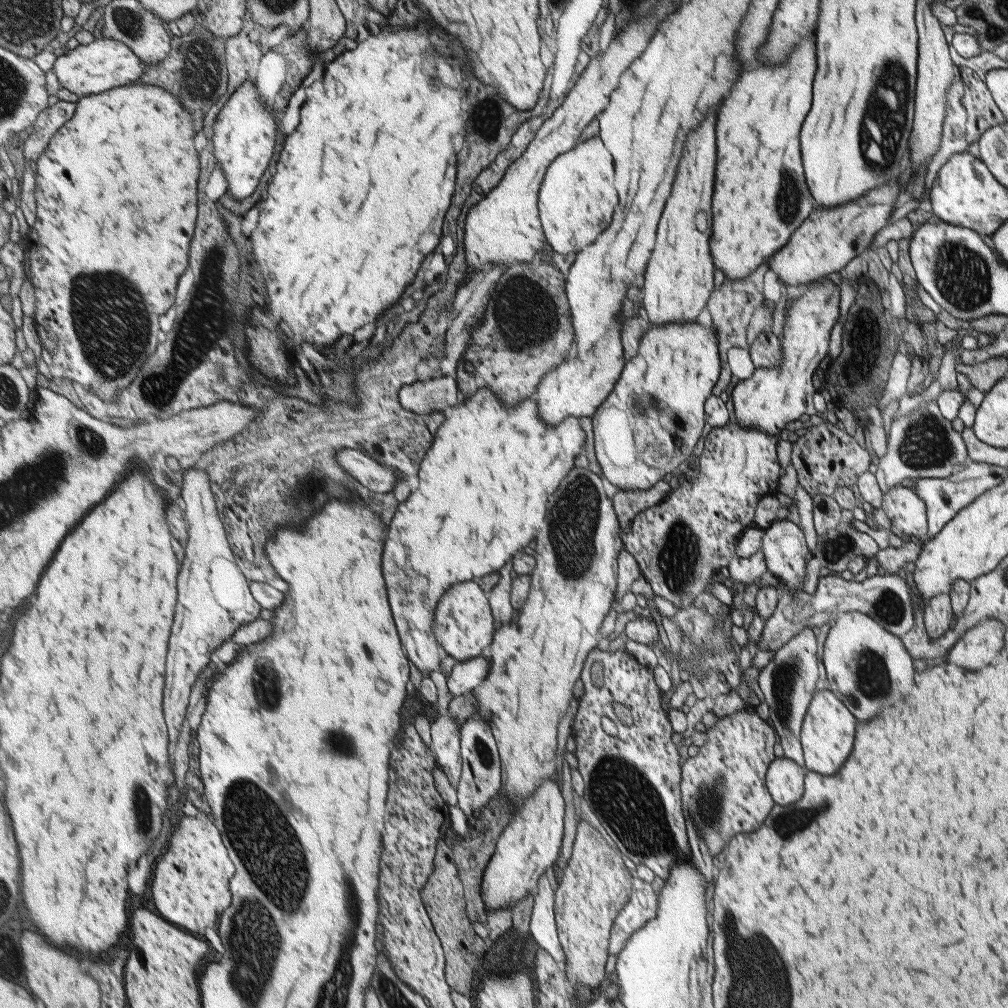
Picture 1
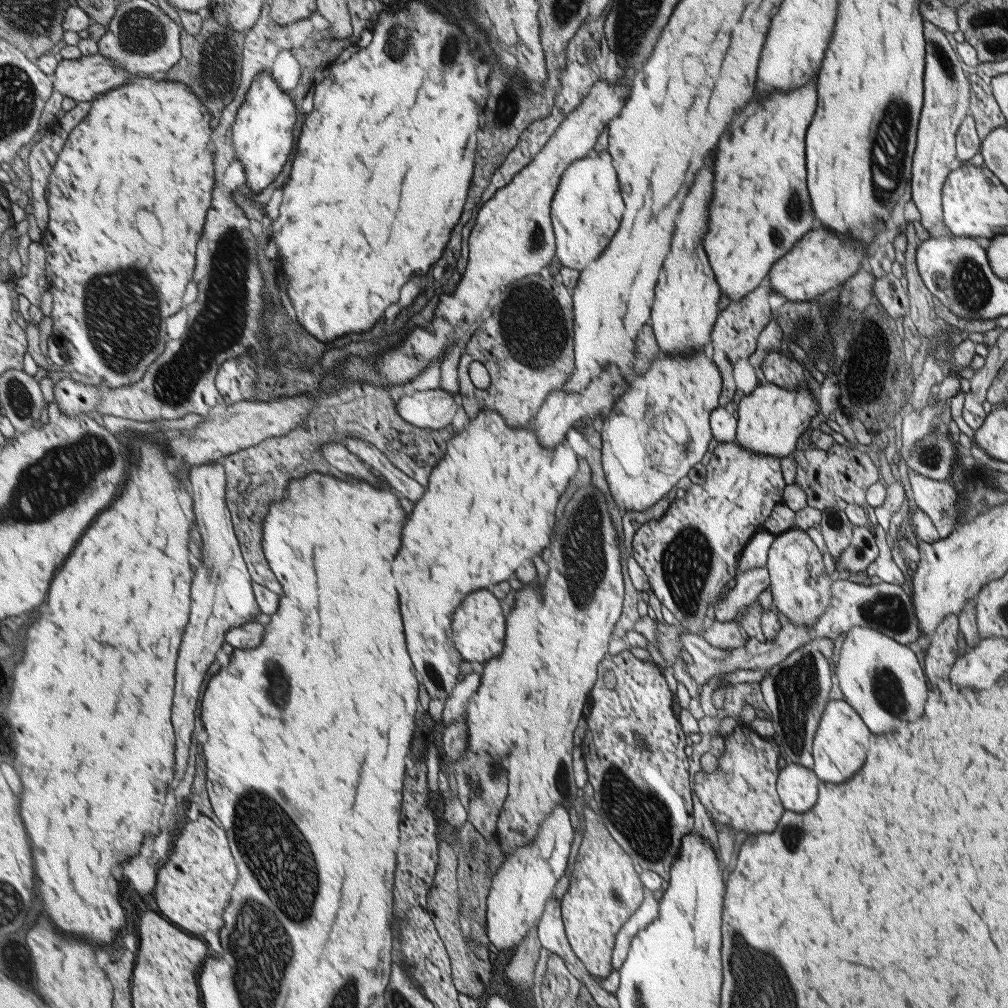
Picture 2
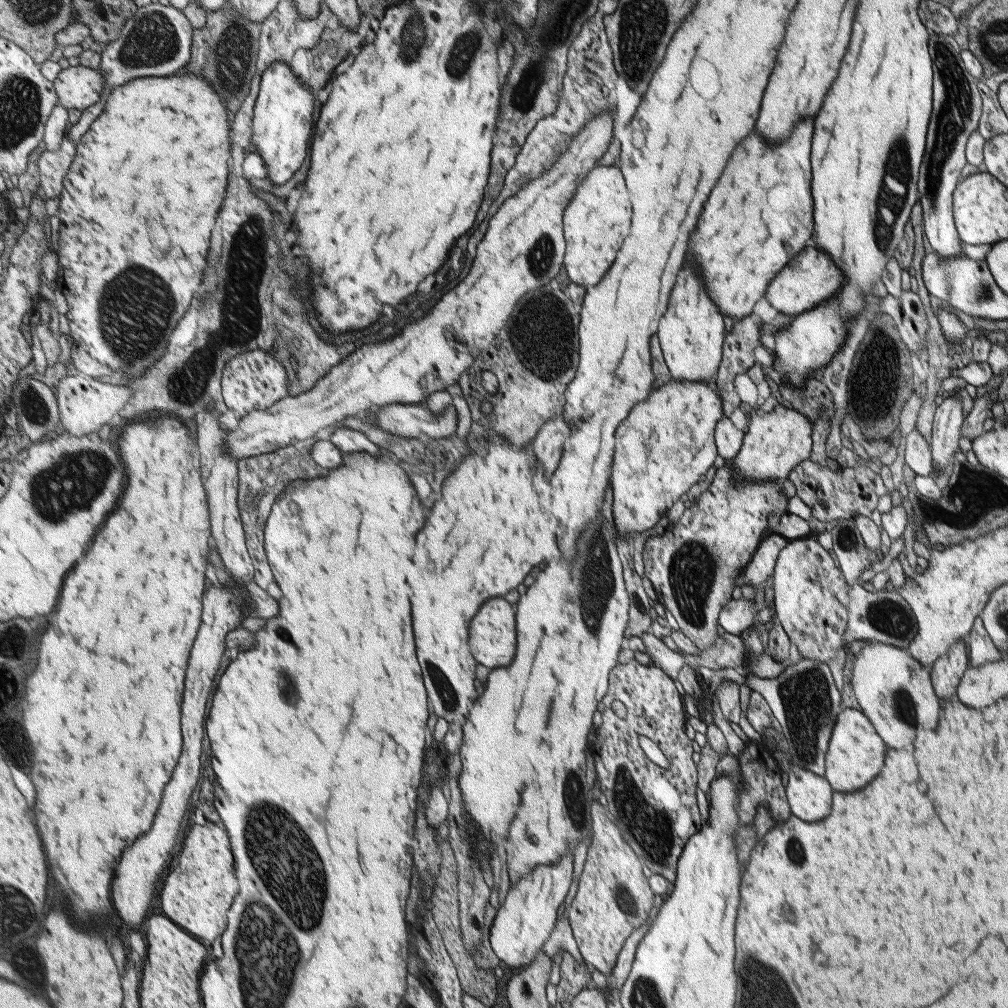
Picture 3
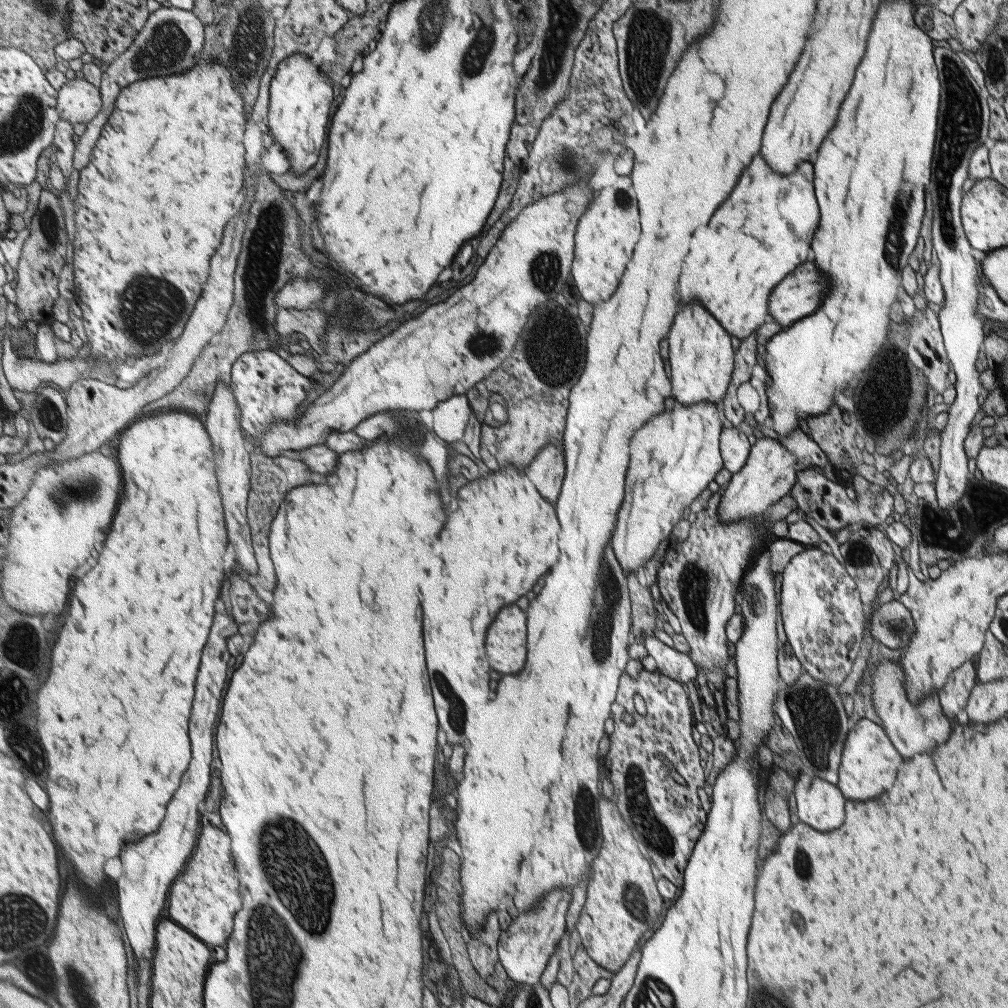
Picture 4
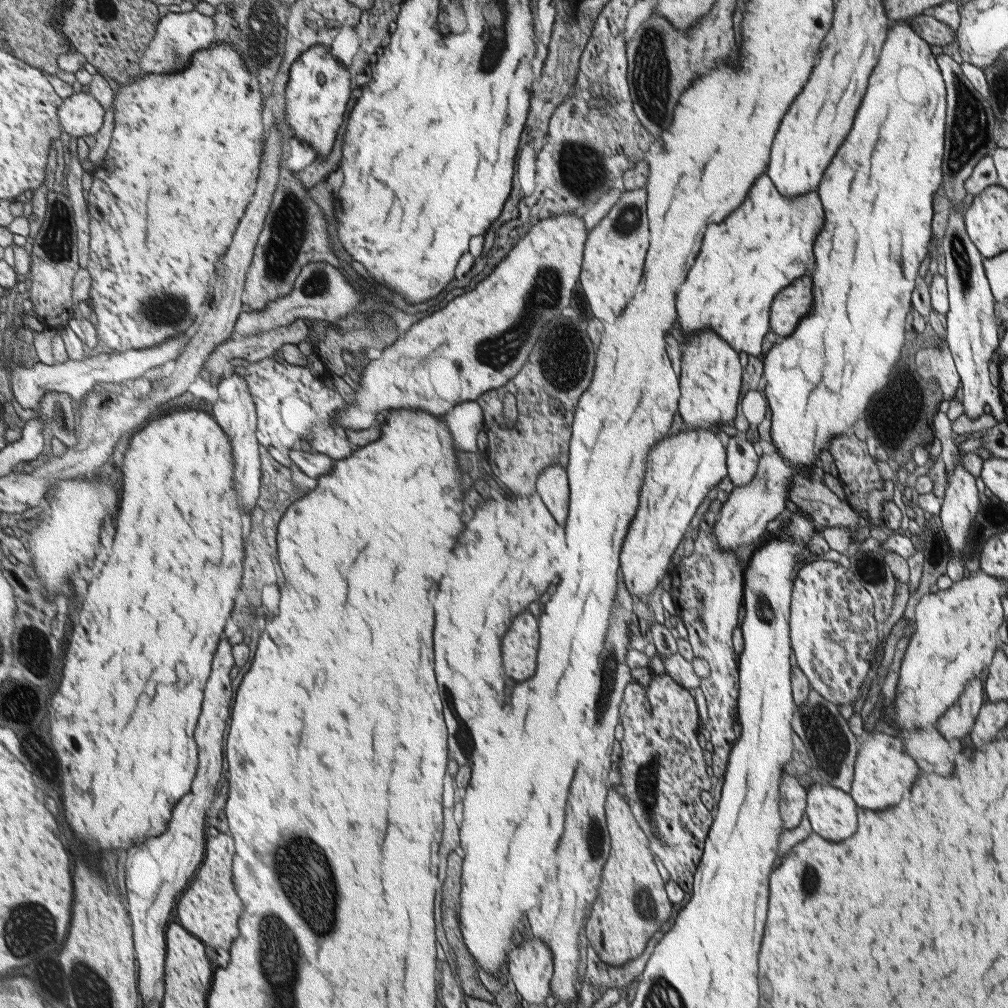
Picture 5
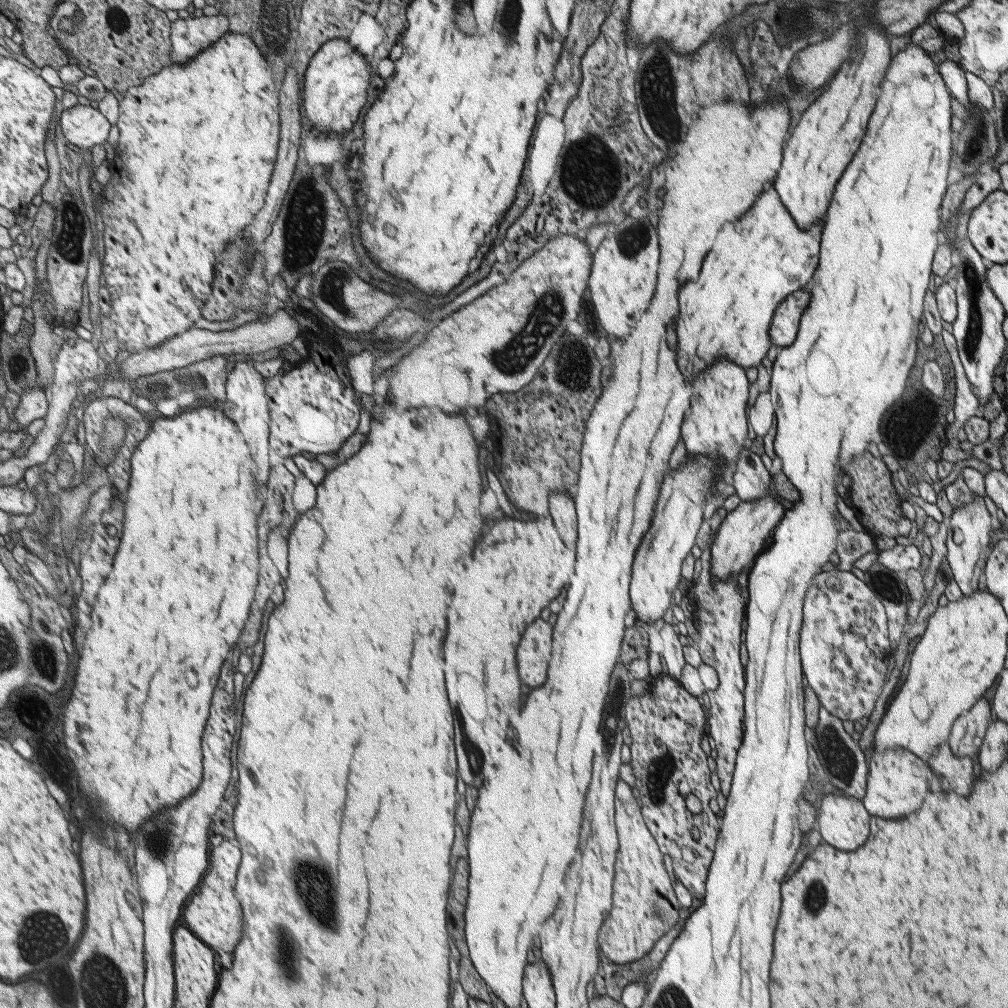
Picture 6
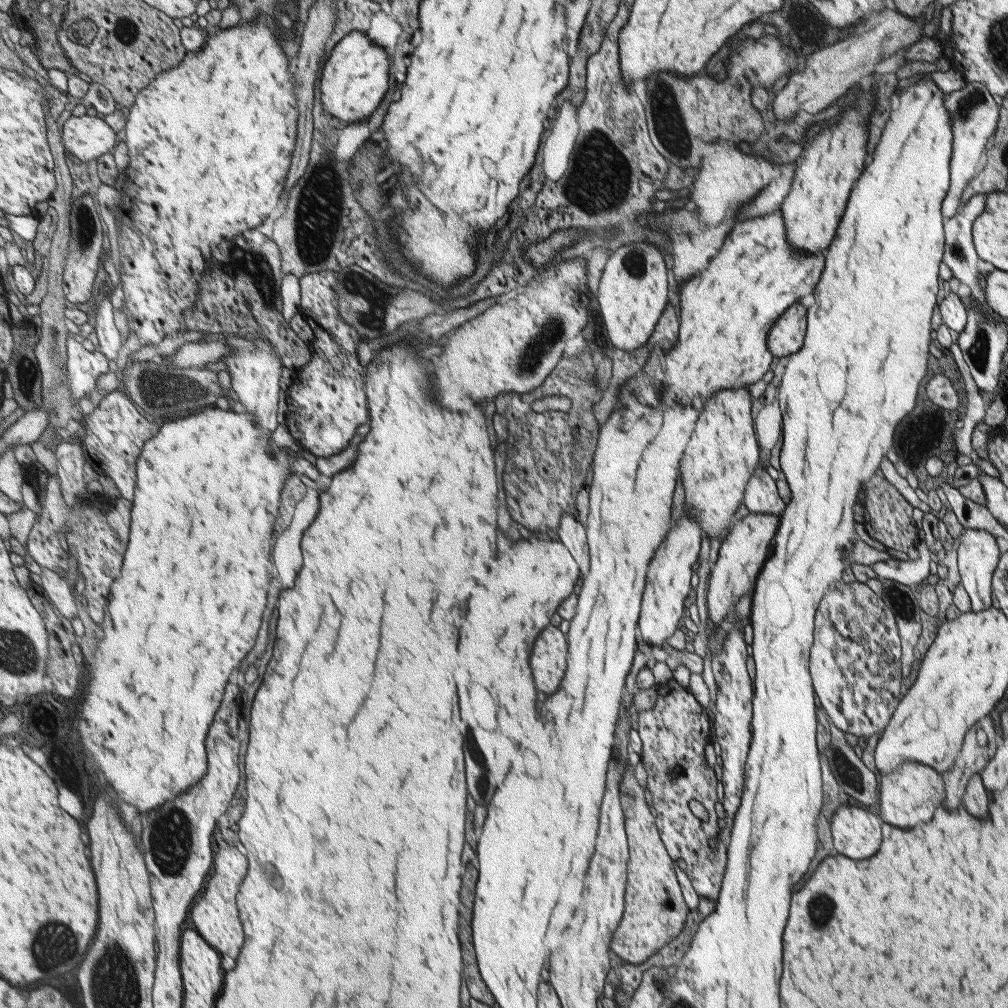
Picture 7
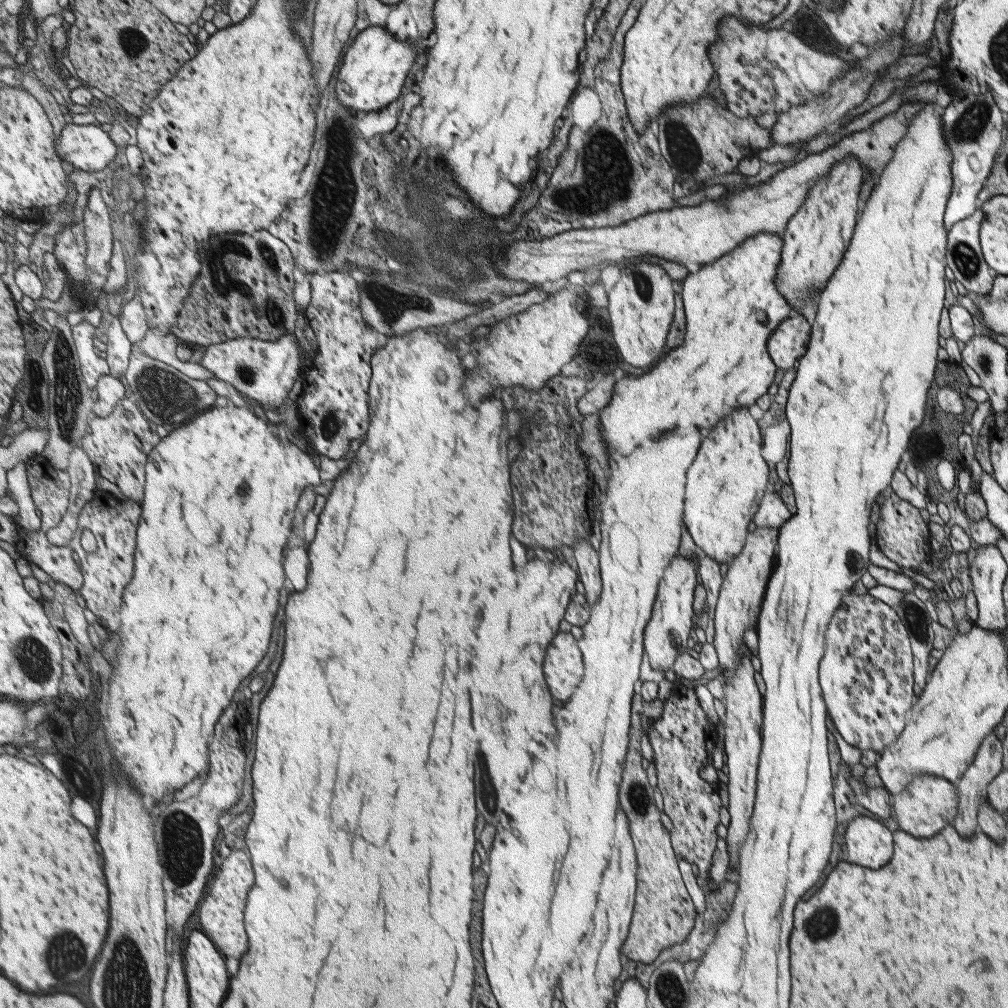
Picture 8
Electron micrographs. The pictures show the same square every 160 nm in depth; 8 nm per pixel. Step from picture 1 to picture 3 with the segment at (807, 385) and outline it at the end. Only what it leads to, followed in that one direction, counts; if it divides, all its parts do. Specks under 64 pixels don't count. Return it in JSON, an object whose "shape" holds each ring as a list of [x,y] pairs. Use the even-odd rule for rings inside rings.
{"shape":[[[778,403],[777,407],[773,407],[769,413],[763,413],[763,415],[758,416],[755,411],[751,411],[747,418],[747,433],[742,436],[740,449],[731,460],[731,467],[735,471],[736,478],[748,480],[748,482],[753,482],[754,480],[783,481],[785,478],[788,478],[788,472],[795,468],[799,461],[809,458],[812,423],[810,420],[807,420],[806,416],[799,414],[793,408],[789,409]]]}

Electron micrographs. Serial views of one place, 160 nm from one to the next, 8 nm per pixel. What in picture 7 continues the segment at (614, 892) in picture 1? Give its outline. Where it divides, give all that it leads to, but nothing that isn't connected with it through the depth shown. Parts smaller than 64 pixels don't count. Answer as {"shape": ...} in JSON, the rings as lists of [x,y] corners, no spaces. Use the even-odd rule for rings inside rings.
{"shape":[[[627,766],[618,785],[620,807],[624,814],[624,831],[631,856],[626,862],[624,912],[610,940],[610,949],[631,964],[641,964],[649,956],[673,940],[684,928],[687,905],[683,904],[681,889],[675,880],[673,860],[667,856],[660,831],[645,804],[645,792],[633,778],[633,768]]]}

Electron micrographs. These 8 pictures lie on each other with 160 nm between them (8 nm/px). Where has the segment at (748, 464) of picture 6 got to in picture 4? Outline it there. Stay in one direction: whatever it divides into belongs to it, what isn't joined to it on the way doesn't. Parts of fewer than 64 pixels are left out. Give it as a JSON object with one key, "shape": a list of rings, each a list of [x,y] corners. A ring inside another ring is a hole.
{"shape":[[[731,427],[721,430],[720,449],[724,457],[725,470],[735,474],[740,468],[743,468],[750,445],[741,431],[736,427]]]}

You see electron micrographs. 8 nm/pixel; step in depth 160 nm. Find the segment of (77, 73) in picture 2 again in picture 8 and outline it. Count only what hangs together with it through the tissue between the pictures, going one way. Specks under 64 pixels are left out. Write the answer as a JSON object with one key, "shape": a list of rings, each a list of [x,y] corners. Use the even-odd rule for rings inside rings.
{"shape":[[[69,123],[63,129],[56,149],[60,158],[74,168],[100,172],[112,167],[118,146],[112,135],[99,126]]]}

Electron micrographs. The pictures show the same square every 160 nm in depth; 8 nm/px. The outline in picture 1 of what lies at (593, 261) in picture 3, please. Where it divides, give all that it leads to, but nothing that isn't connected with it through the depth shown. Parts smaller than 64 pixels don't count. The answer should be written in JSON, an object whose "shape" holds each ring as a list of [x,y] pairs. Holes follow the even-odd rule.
{"shape":[[[592,136],[587,140],[581,139],[571,150],[553,159],[545,169],[542,183],[539,185],[537,208],[545,240],[554,252],[575,255],[608,228],[618,211],[618,196],[613,186],[613,179],[612,155],[598,136]]]}

